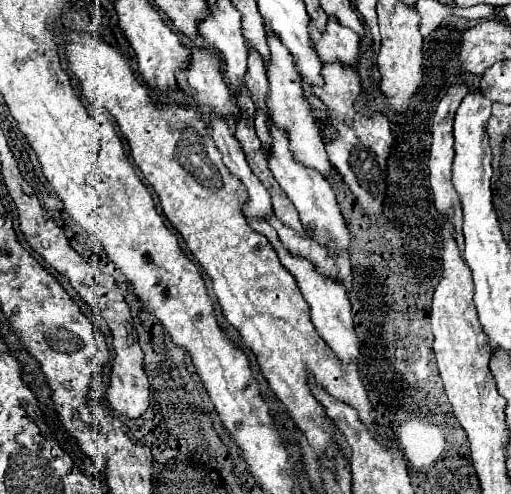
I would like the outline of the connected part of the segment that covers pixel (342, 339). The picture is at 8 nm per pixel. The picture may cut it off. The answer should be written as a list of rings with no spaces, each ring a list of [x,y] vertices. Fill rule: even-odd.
[[[248,217],[248,225],[254,227],[258,233],[262,233],[270,245],[274,247],[274,251],[278,253],[278,259],[282,261],[282,265],[294,275],[298,287],[300,287],[300,293],[304,295],[306,303],[310,305],[310,317],[312,317],[312,323],[314,327],[318,329],[320,337],[330,345],[330,349],[346,363],[350,361],[358,361],[360,359],[360,347],[358,347],[358,337],[354,333],[354,325],[352,325],[352,313],[350,313],[350,301],[346,297],[346,287],[342,281],[338,279],[332,279],[332,277],[326,277],[324,273],[318,271],[318,267],[310,261],[310,259],[304,259],[304,257],[296,257],[292,255],[284,245],[282,241],[278,239],[278,235],[274,233],[274,227],[268,223],[268,221],[262,221],[262,219],[254,219],[254,217]]]

